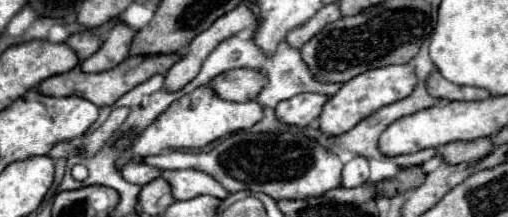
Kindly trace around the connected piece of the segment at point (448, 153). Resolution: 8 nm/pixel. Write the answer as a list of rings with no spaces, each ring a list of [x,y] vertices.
[[[479,138],[473,142],[451,142],[445,146],[439,146],[437,156],[443,158],[447,164],[461,164],[471,160],[481,160],[491,150],[491,138]]]

